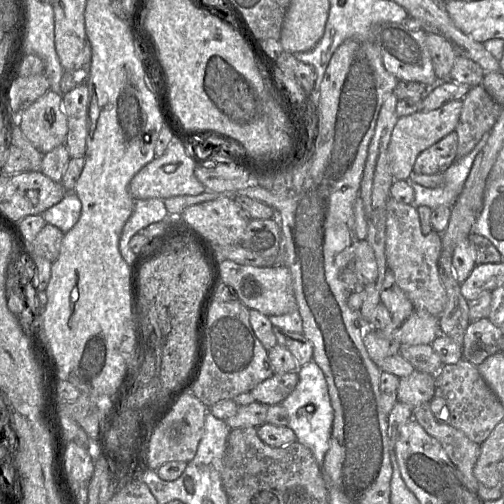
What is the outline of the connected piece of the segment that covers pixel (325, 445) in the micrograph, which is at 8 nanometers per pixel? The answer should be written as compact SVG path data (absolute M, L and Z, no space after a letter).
M313 360L306 365L299 367L297 373L299 376L298 384L291 395L282 401L281 405L286 409L289 416L287 427L293 430L297 441L312 452L322 471L322 464L330 446L330 437L334 419L334 411L330 401L327 382L321 368Z

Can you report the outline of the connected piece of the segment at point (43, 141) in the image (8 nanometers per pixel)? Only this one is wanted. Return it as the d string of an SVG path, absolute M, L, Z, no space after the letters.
M48 90L39 97L20 115L20 129L27 140L43 154L48 153L57 146L66 143L67 137L67 117L62 109L62 96L52 90Z

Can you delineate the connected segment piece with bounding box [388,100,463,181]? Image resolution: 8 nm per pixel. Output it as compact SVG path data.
M452 100L436 110L419 111L398 119L388 146L389 166L394 181L407 181L413 173L413 167L418 155L452 131L455 131L462 104L462 100Z

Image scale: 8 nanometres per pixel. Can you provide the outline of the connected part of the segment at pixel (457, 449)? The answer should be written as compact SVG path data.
M429 403L415 408L412 419L442 445L451 462L470 482L470 489L477 491L480 499L483 501L498 499L502 495L500 489L487 488L477 481L473 473L480 455L481 445L471 441L449 423L439 422L432 414Z

